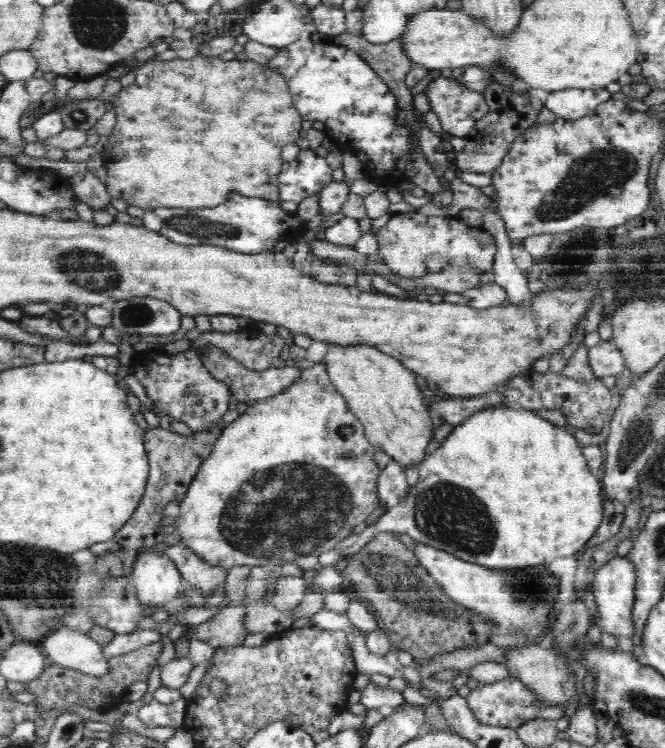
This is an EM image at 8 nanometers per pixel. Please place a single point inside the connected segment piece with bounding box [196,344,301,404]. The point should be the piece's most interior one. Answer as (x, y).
(249, 385)

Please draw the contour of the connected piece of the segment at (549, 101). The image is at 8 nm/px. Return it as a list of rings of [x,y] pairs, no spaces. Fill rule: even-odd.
[[[605,87],[586,90],[566,88],[550,93],[545,100],[545,107],[560,118],[578,120],[599,104],[610,100],[610,95]]]

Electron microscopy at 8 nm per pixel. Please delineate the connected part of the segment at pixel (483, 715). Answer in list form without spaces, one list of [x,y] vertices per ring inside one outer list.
[[[512,677],[500,679],[494,684],[480,683],[476,690],[470,692],[466,701],[481,724],[490,724],[491,726],[514,730],[533,719],[556,721],[564,716],[564,713],[562,713],[562,710],[564,710],[563,706],[549,706],[548,704],[545,706],[545,704],[541,704],[530,688],[527,688],[518,679]]]

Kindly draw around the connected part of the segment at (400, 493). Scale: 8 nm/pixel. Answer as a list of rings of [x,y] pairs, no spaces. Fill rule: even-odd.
[[[390,460],[386,468],[382,469],[379,474],[377,487],[379,500],[384,508],[392,508],[408,494],[411,486],[406,481],[403,466]]]

